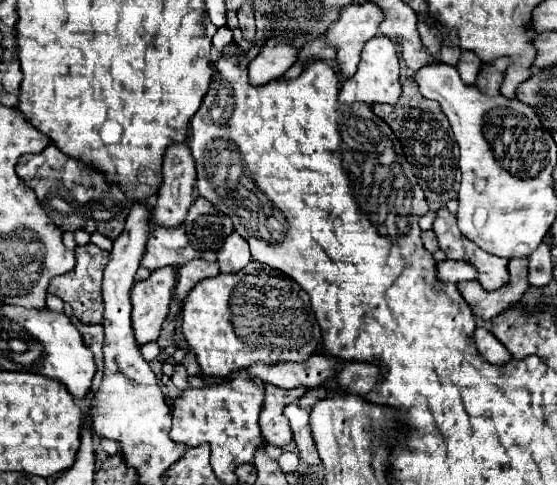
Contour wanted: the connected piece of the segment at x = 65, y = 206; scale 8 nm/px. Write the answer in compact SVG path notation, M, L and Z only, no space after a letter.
M49 144L39 154L23 154L17 162L17 174L27 186L35 190L39 204L63 232L101 232L111 240L123 232L125 218L131 208L131 200L127 200L125 190L119 184L109 182L107 176L95 166L67 156L55 144Z

